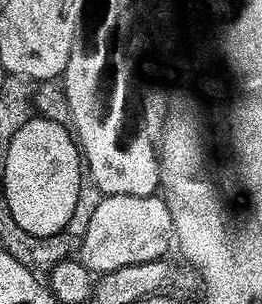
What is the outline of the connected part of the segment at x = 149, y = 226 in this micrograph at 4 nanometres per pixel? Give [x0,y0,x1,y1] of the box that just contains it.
[80,195,175,275]

